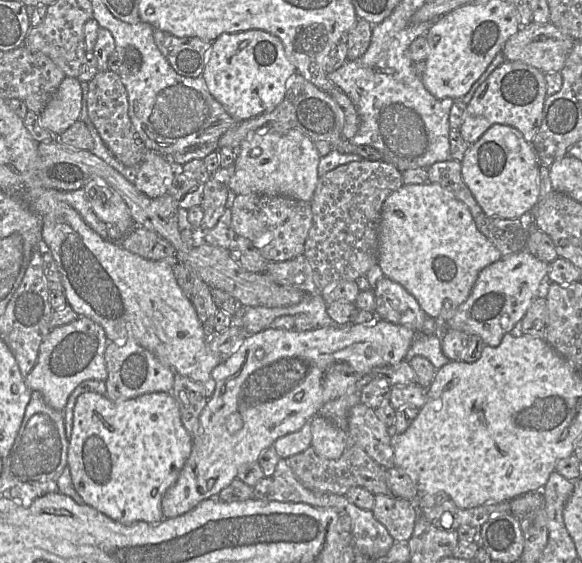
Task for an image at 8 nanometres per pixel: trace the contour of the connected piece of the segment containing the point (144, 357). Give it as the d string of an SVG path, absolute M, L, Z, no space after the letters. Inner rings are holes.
M128 339L122 346L108 340L104 358L108 373L106 396L110 400L124 401L154 392L171 393L173 389L174 371L133 339Z

